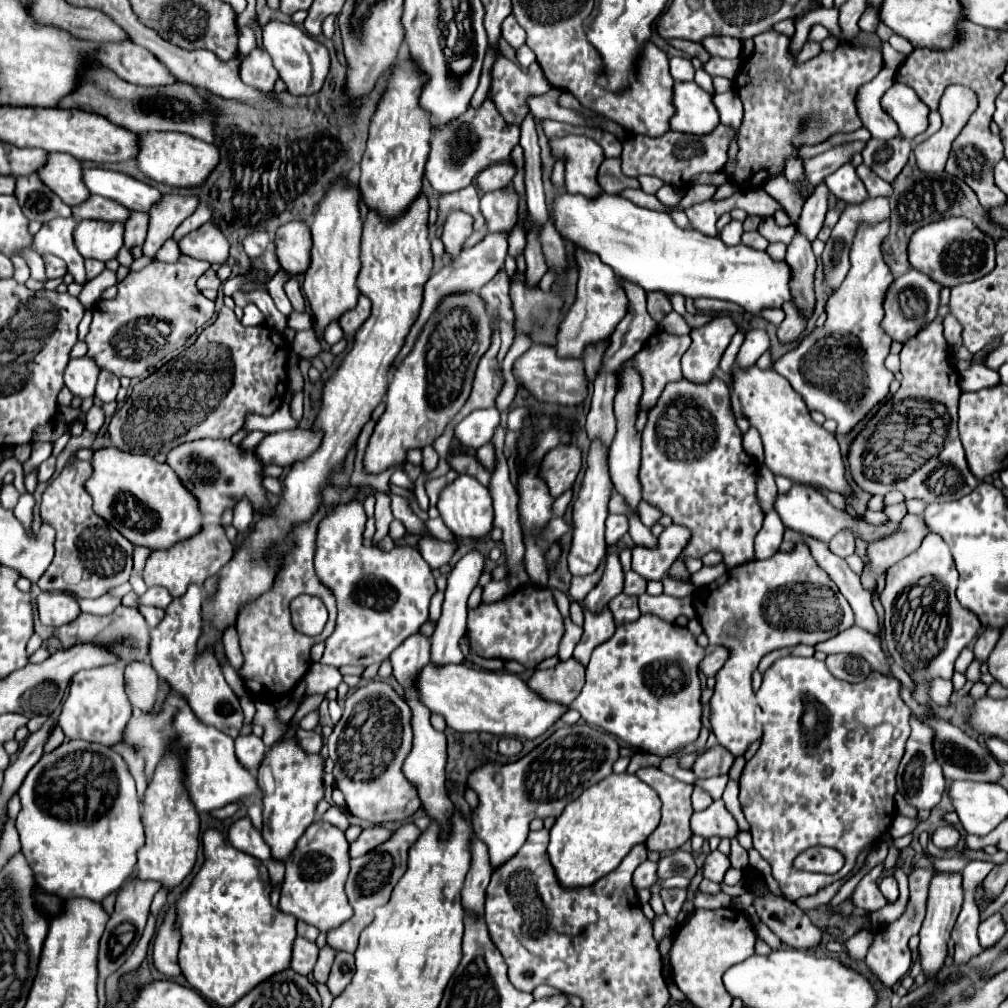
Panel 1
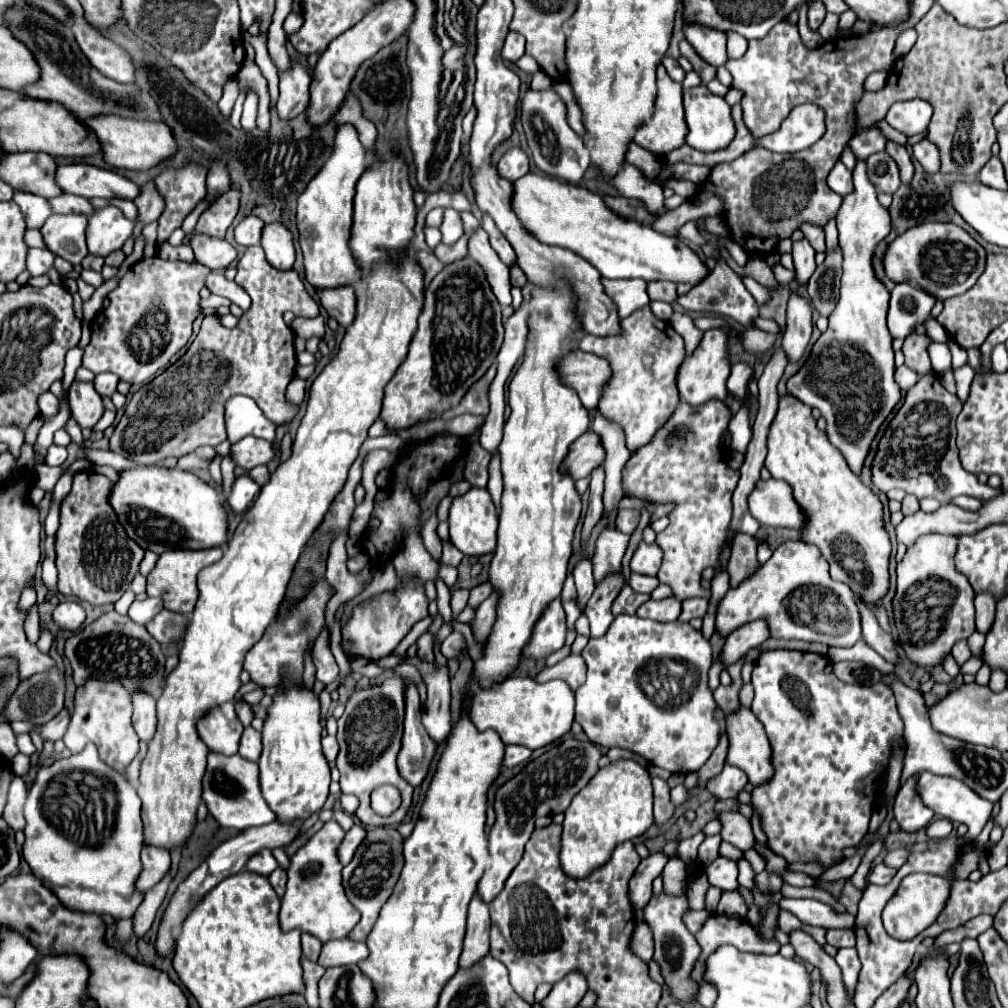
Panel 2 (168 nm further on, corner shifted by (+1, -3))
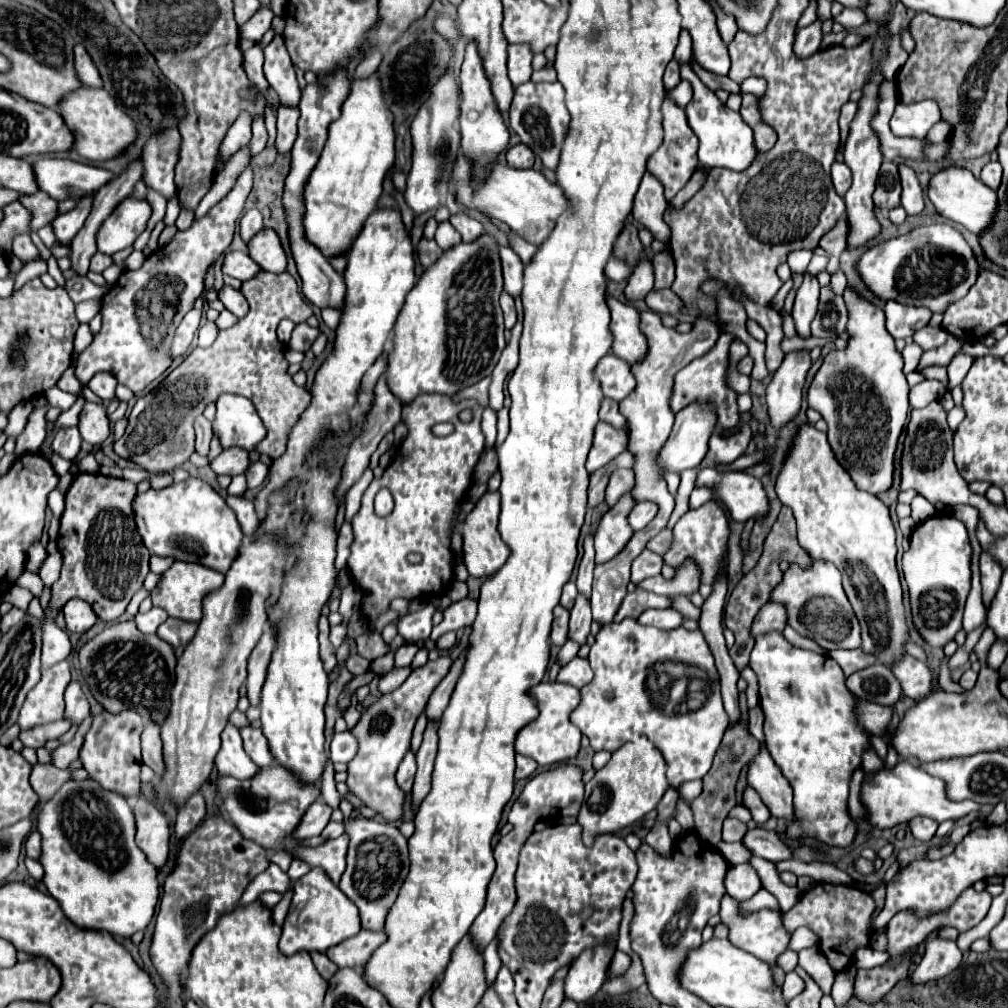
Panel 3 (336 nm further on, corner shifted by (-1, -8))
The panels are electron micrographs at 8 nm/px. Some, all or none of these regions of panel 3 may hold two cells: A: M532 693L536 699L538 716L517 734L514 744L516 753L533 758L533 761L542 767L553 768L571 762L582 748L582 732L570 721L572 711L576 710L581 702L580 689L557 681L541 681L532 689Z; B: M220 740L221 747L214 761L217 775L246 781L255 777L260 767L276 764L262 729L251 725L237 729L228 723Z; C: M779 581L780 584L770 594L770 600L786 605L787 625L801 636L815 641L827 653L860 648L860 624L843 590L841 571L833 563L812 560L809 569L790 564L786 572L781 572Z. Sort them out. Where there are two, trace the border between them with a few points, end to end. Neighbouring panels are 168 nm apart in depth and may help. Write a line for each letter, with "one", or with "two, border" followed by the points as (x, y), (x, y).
A: one
B: two, border (238, 728), (244, 751), (260, 766)
C: one

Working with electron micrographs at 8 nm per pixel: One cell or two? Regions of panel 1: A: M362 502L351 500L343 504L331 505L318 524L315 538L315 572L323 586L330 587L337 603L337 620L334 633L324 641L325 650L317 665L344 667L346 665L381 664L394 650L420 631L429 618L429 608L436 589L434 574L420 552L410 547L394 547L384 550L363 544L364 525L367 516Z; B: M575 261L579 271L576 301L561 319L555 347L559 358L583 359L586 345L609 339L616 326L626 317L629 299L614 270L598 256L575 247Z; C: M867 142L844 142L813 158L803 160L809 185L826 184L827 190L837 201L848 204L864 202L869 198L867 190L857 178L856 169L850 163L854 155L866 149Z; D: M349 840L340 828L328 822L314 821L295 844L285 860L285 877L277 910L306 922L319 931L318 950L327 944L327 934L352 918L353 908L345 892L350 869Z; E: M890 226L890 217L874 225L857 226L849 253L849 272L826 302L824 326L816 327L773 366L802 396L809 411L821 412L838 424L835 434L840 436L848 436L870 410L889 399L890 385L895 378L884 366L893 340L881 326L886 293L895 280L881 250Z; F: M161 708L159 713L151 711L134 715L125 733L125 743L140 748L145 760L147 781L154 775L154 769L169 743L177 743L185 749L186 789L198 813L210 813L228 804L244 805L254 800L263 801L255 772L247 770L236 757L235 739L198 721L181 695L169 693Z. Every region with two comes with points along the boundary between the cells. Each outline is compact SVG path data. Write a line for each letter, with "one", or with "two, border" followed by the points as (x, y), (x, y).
A: one
B: one
C: two, border (849, 163), (842, 164), (830, 173), (823, 182)
D: one
E: one
F: one

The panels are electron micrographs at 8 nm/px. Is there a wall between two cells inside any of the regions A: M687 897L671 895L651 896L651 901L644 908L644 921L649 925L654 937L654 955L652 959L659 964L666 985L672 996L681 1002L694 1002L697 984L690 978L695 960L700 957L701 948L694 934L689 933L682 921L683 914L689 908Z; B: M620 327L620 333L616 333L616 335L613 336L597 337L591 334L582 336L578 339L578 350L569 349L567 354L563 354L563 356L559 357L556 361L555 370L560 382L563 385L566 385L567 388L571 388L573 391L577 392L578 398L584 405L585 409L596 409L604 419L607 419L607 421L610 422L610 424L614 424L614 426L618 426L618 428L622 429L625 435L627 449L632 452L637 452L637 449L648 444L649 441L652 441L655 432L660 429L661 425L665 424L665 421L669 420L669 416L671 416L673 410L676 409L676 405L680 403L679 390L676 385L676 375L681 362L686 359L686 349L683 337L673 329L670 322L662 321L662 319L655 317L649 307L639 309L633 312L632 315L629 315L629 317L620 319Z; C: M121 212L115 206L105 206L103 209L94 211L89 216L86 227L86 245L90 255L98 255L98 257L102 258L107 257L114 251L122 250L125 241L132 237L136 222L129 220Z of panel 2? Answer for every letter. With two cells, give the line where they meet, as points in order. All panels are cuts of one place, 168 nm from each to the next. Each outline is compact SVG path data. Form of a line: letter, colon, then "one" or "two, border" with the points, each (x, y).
A: one
B: two, border (578, 350), (592, 352), (603, 357), (610, 369), (610, 376), (602, 385), (596, 408)
C: one

